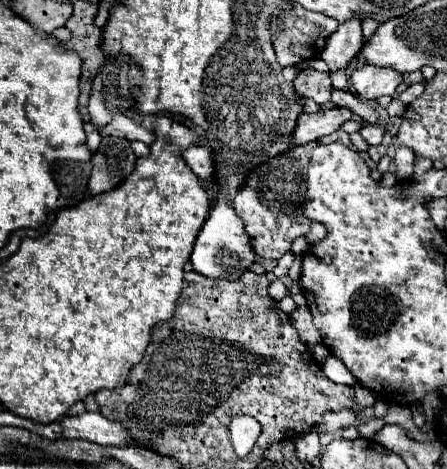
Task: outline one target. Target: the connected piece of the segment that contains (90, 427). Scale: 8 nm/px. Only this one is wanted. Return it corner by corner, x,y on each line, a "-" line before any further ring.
87,411
75,417
65,415
59,423
61,423
61,439
85,439
105,447
135,443
135,439
129,439
129,435
125,435
121,423
113,423
105,419
101,413

